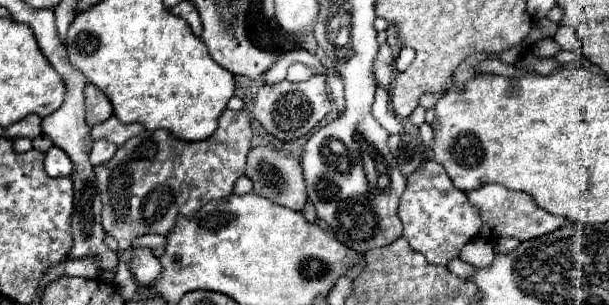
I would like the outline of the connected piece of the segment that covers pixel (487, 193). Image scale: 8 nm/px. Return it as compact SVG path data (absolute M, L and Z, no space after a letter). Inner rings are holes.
M484 185L484 187L476 189L476 191L470 191L468 199L482 213L484 227L482 227L480 235L484 239L488 239L488 241L496 241L498 237L516 237L518 241L526 241L526 239L550 233L550 231L562 227L564 221L566 221L560 215L552 215L552 213L540 209L528 193L510 191L510 189L502 187L502 185Z

